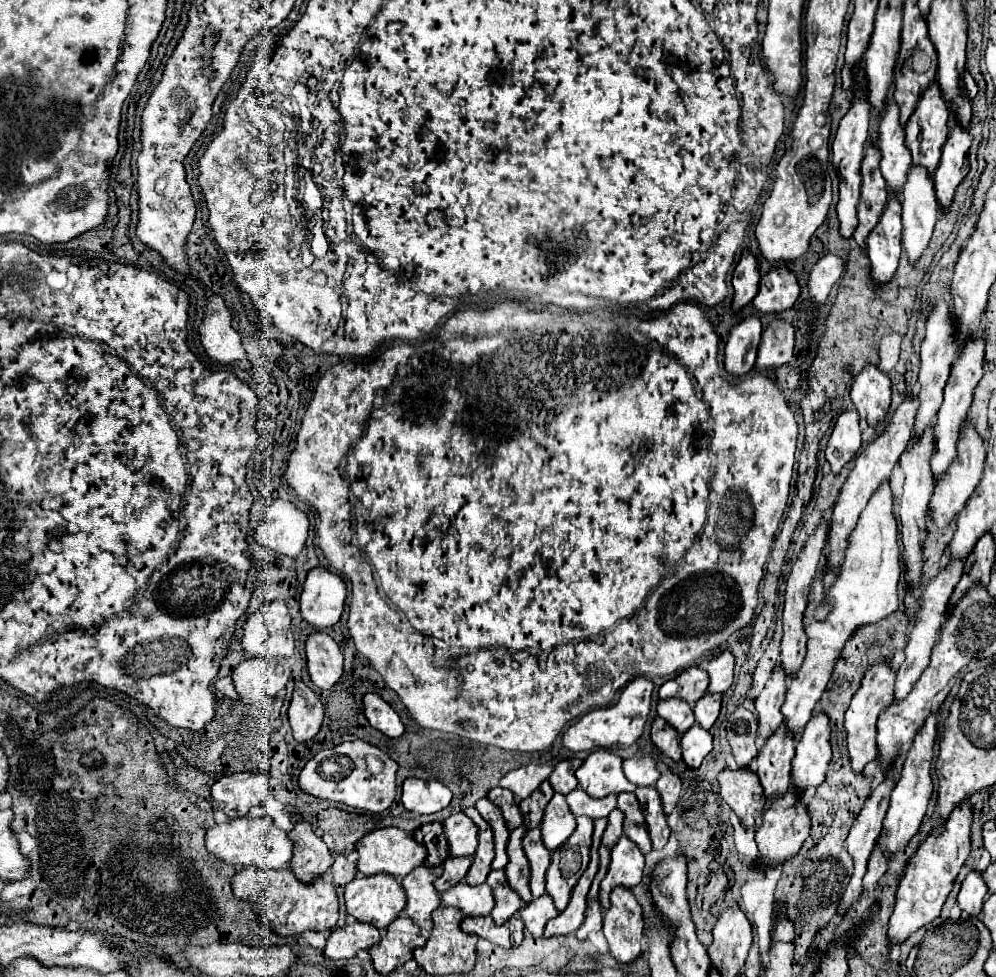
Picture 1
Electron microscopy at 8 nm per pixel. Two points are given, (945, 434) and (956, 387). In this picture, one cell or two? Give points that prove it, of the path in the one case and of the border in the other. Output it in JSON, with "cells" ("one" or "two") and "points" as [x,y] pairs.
{"cells":"one","points":[[949,411]]}

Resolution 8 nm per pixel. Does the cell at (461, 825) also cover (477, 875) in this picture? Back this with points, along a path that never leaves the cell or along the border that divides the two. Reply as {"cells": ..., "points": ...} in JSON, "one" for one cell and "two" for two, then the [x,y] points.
{"cells":"two","points":[[464,812],[476,824],[476,827],[478,828],[478,844],[476,852],[474,853],[474,856],[472,858]]}

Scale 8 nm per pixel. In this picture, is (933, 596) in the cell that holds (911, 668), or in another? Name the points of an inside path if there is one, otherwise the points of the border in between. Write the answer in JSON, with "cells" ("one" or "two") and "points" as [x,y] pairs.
{"cells":"one","points":[[916,664]]}

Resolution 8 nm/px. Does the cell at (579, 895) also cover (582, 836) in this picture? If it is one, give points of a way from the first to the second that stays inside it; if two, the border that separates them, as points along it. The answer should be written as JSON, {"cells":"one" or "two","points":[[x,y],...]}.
{"cells":"two","points":[[559,912],[564,911],[569,905],[573,888],[583,877],[584,871],[588,866],[594,832],[594,820]]}

